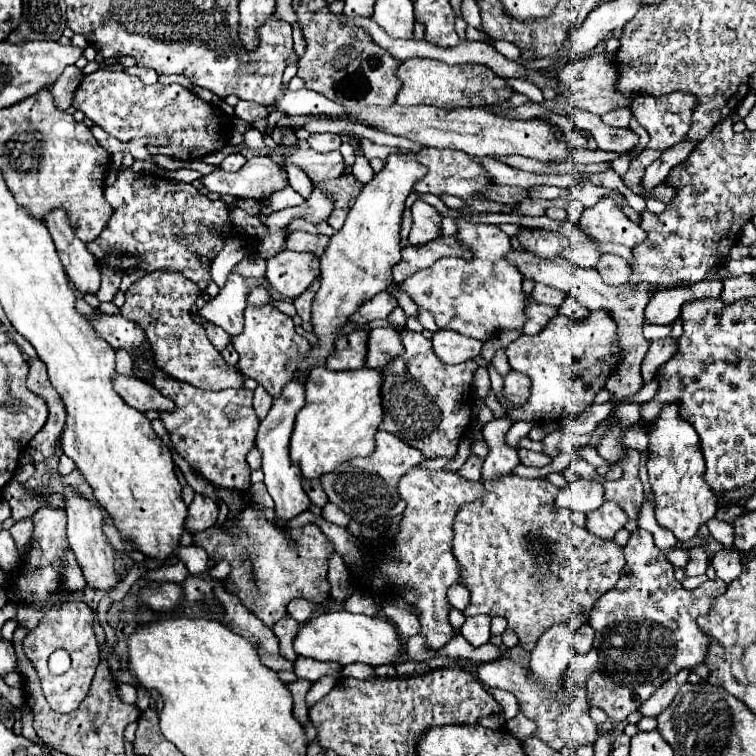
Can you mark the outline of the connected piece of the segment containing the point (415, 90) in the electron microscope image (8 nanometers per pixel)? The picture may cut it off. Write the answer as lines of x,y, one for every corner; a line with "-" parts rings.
410,58
402,62
398,70
398,78
402,80
402,88
398,92
396,102
400,106
436,106
444,110
456,108
490,108
500,102
508,102
514,90
506,84
504,78
496,76
488,66
482,64
454,64
448,66
440,60
430,58

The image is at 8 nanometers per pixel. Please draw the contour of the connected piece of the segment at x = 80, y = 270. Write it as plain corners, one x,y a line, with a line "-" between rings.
54,210
44,218
52,240
56,244
56,252
64,266
64,274
82,294
96,294
100,288
100,266
96,258
88,252
86,244
74,238
72,228
68,226
68,216

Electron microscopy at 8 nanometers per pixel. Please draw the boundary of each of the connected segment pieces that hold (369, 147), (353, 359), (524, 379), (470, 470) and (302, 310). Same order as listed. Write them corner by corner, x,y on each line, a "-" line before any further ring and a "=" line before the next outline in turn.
362,138
362,140
360,140
360,148
362,148
362,152
364,152
364,156
366,156
368,160
372,160
372,158
386,160
386,158
388,158
388,154
394,154
394,152
396,152
394,148
388,148
388,146
374,144
374,142
366,140
366,138
=
368,328
354,330
346,336
340,336
336,342
334,354
326,360
328,370
356,370
366,364
368,352
=
514,370
508,376
504,376
504,398
514,404
524,404
530,398
528,376
=
470,456
470,458
466,460
466,464
464,464
458,472
460,472
460,476
462,476
462,478
466,478
466,480
470,480
470,482
476,482
476,480
480,480
482,460
480,460
480,458
476,458
476,456
=
320,280
312,282
310,288
294,300
296,312
298,312
298,316
300,316
304,322
310,322
310,306
312,306
312,298
314,298
314,294
318,292
318,288
320,288

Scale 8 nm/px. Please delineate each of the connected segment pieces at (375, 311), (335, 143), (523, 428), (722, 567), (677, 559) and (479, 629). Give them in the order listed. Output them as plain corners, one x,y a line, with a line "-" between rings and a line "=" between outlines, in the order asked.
380,292
378,296
374,296
372,300
368,300
366,304
362,304
358,308
356,314
352,314
352,322
356,324
368,324
372,320
378,320
378,318
388,318
388,314
398,306
398,300
388,292
=
312,134
308,138
310,146
316,150
316,152
328,152
328,150
336,150
340,148
342,140
338,134
=
526,421
514,423
508,431
508,434
506,434
506,443
513,448
518,449
521,438
530,432
532,426
533,423
=
724,548
720,550
716,556
714,556
714,562
712,562
714,570
716,570
716,576
730,584
732,580
736,580
742,572
742,560
740,560
740,554
736,554
732,548
=
674,546
674,548
666,554
666,558
672,562
672,566
676,566
676,568
684,568
684,566
690,562
690,552
688,552
688,548
=
478,614
478,616
466,618
466,622
460,628
460,632
476,648
482,646
482,644
486,644
490,640
490,616

